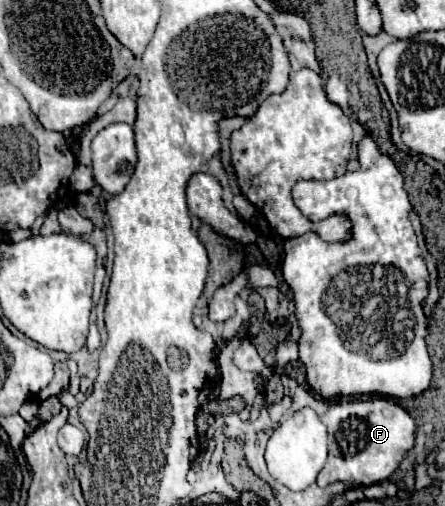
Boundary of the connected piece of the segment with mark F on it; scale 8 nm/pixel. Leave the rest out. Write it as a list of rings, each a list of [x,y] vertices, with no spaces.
[[[376,397],[372,401],[332,403],[320,417],[330,433],[328,463],[318,475],[318,485],[346,481],[352,485],[374,485],[386,481],[400,465],[404,455],[414,447],[416,423],[392,399]]]

